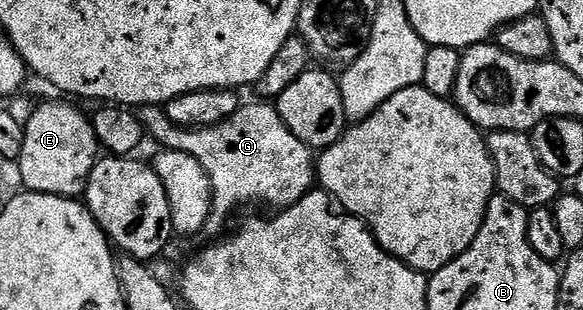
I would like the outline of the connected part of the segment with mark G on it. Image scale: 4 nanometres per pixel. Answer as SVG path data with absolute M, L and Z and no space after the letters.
M257 102L261 104L243 104L241 108L227 118L226 122L217 123L213 127L188 129L181 128L171 122L166 116L165 110L160 105L138 105L136 114L140 124L145 128L146 135L155 140L166 151L191 154L201 166L208 172L209 181L212 184L212 210L209 211L208 220L201 228L199 235L182 236L175 234L168 240L162 252L162 259L178 266L187 264L193 255L200 251L203 242L212 243L220 239L226 233L227 216L233 213L239 206L245 204L265 204L273 206L275 210L284 210L293 207L302 198L312 191L316 179L316 163L312 149L296 138L283 122L276 107L269 102Z

